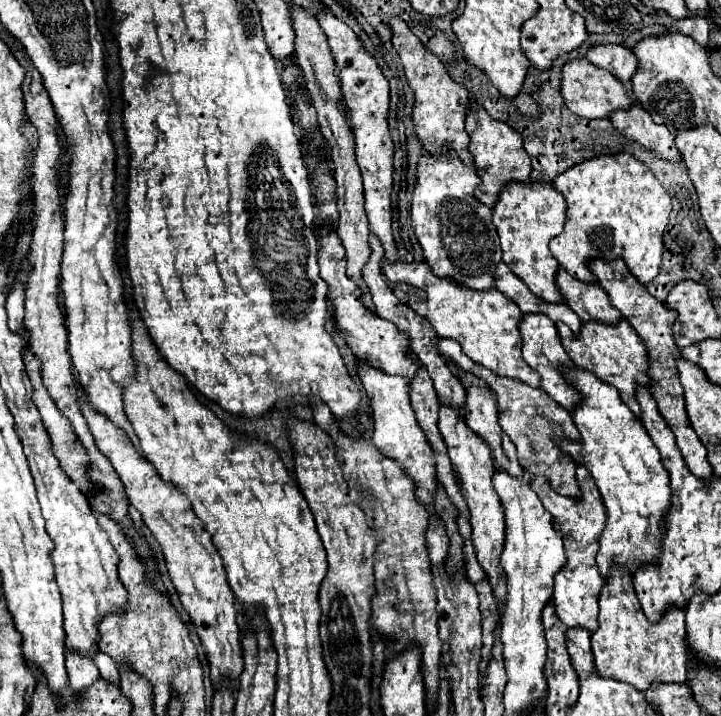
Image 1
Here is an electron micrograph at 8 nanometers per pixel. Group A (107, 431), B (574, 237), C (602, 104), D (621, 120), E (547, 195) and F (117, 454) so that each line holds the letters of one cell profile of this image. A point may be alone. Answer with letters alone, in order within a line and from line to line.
A F
B
C
D
E

